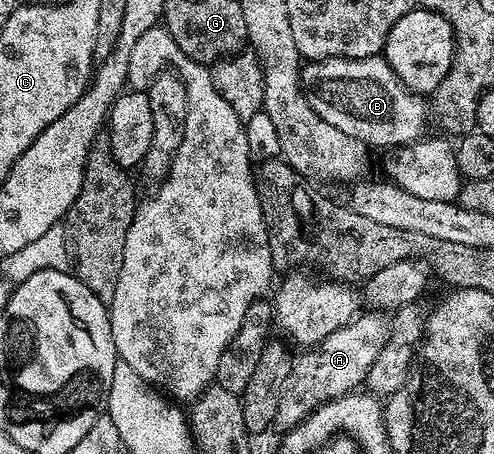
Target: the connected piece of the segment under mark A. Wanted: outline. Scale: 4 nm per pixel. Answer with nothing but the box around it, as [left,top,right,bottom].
[274,310,392,434]

